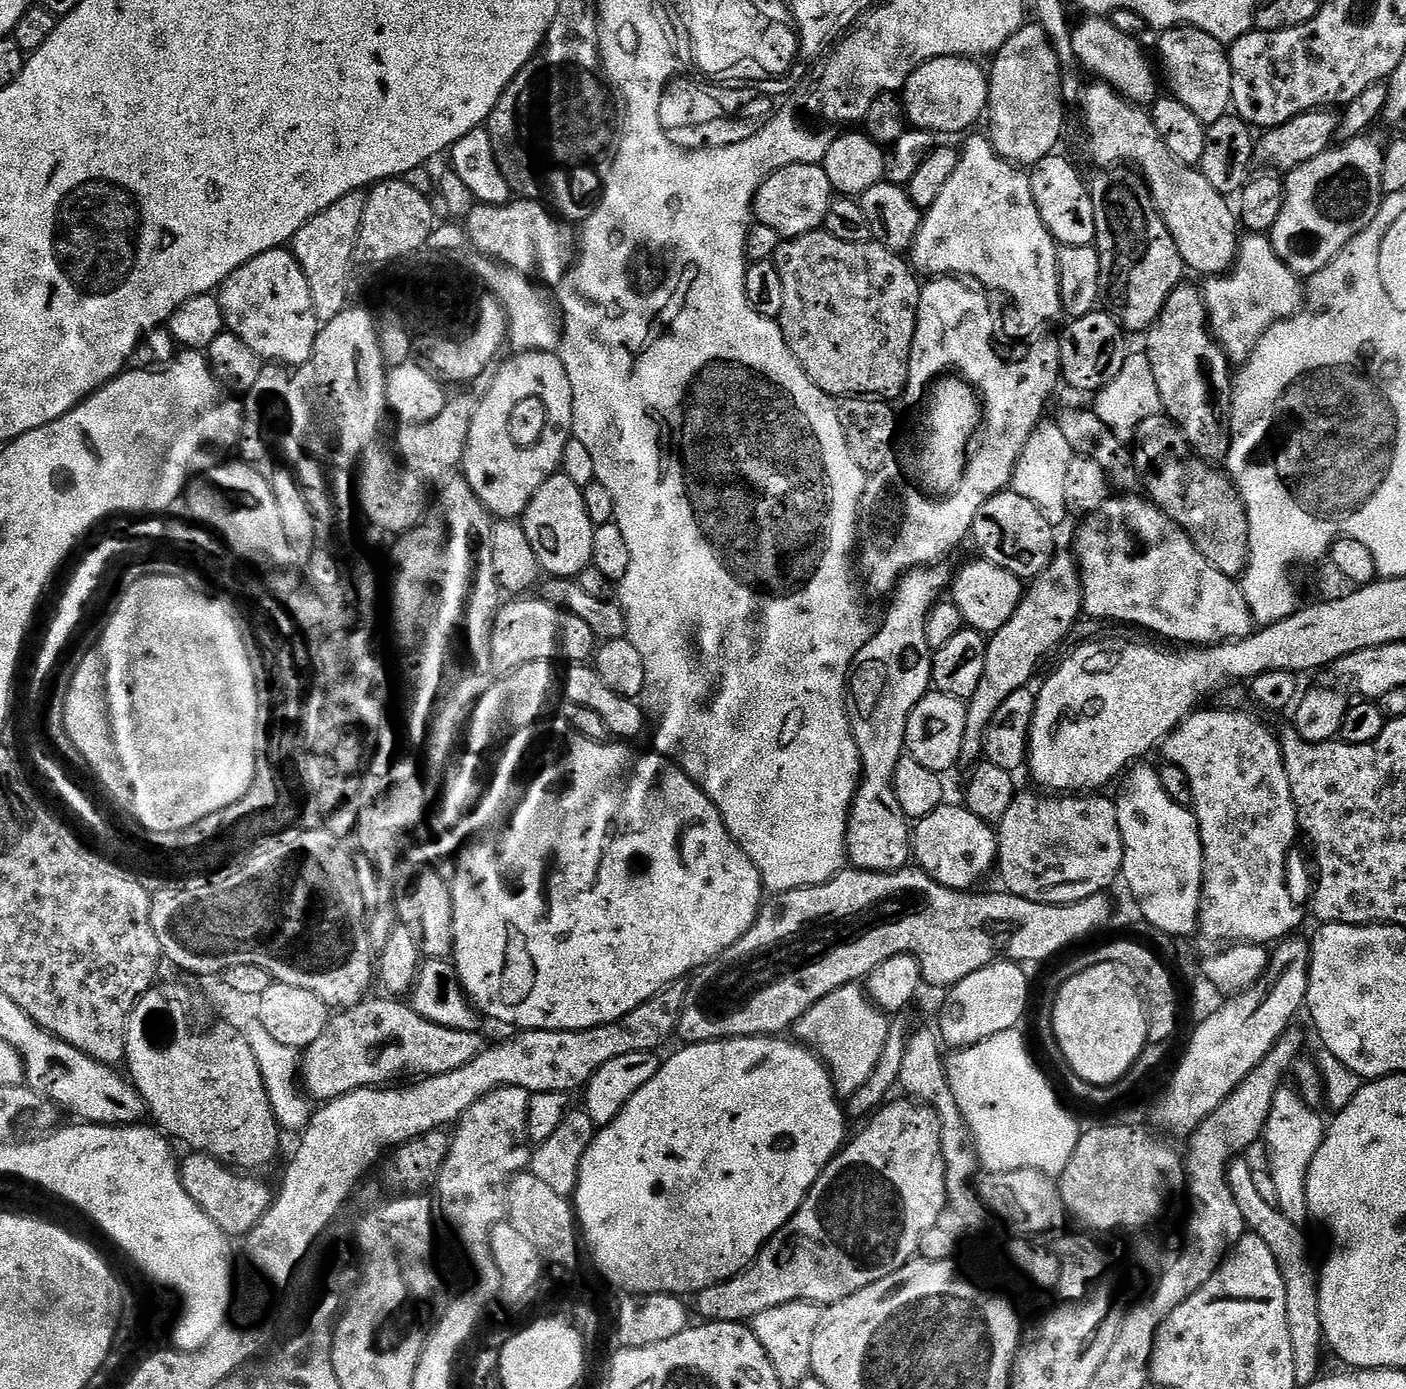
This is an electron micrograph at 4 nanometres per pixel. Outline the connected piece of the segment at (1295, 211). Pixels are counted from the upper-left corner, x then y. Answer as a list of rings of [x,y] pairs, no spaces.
[[[1365,134],[1337,143],[1318,154],[1318,158],[1310,158],[1310,162],[1299,164],[1295,170],[1287,173],[1282,214],[1278,214],[1278,222],[1274,222],[1270,239],[1278,258],[1286,262],[1295,276],[1311,278],[1321,272],[1354,239],[1361,228],[1370,226],[1370,222],[1378,214],[1385,195],[1382,186],[1384,148],[1376,145],[1370,137],[1371,135]]]

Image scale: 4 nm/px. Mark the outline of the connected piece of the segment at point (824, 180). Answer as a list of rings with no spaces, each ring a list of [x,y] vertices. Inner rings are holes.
[[[823,163],[791,164],[762,182],[752,199],[752,214],[755,223],[778,230],[782,238],[791,238],[823,229],[833,199],[834,189]]]

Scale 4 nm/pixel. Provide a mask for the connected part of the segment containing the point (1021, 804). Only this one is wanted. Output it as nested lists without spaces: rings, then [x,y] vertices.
[[[1017,791],[1014,802],[1010,802],[1010,810],[1002,817],[996,832],[996,863],[1003,891],[1014,894],[1018,898],[1026,898],[1039,904],[1076,904],[1079,900],[1090,898],[1094,894],[1108,890],[1121,875],[1124,867],[1124,843],[1122,830],[1118,830],[1118,810],[1115,799],[1104,797],[1104,794],[1041,794],[1036,792]]]

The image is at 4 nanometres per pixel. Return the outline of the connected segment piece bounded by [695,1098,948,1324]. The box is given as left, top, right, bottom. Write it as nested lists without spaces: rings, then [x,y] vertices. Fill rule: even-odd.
[[[911,1098],[903,1099],[889,1099],[865,1123],[869,1124],[845,1143],[822,1170],[800,1209],[772,1235],[753,1263],[731,1280],[698,1293],[696,1308],[705,1321],[752,1322],[768,1308],[799,1300],[821,1306],[842,1302],[842,1298],[850,1298],[850,1294],[858,1294],[858,1290],[894,1274],[919,1253],[922,1234],[941,1223],[940,1215],[945,1215],[948,1207],[946,1166],[936,1112]]]

